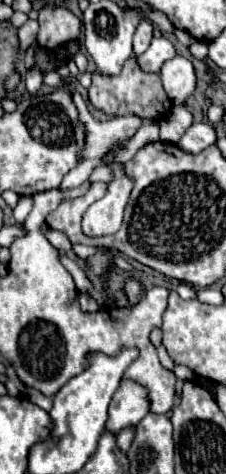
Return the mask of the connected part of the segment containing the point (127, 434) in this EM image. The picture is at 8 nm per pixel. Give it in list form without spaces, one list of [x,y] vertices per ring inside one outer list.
[[[134,426],[123,429],[117,436],[117,444],[122,452],[126,452],[131,446],[136,428]]]

